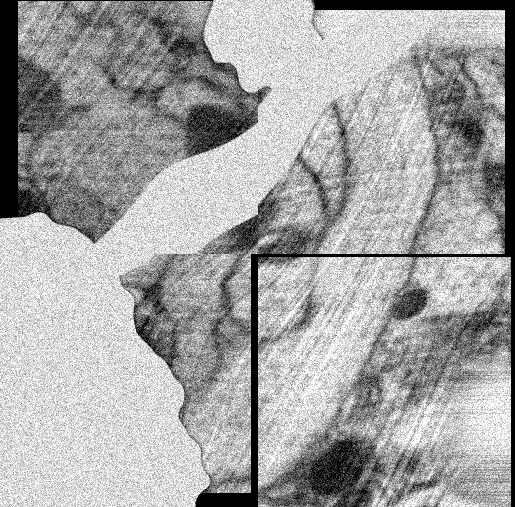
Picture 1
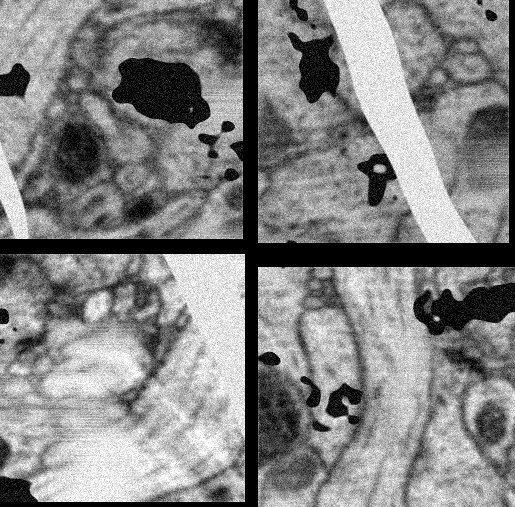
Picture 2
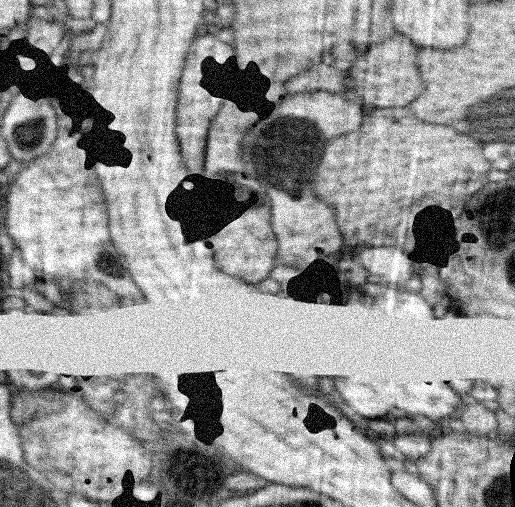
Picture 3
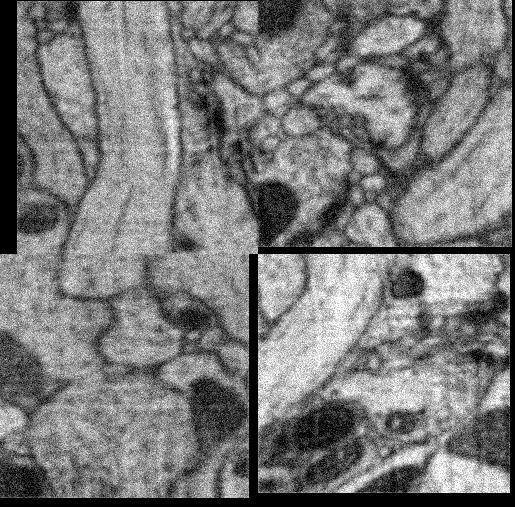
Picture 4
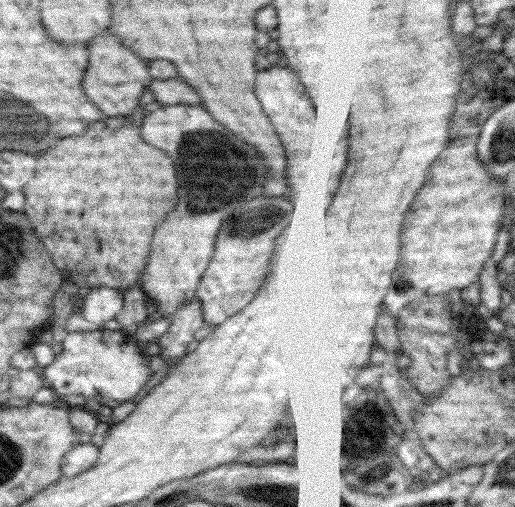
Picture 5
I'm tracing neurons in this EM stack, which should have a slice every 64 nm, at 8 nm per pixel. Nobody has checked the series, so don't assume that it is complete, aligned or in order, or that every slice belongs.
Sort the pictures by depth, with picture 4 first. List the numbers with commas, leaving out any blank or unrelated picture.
4, 1, 3, 5, 2

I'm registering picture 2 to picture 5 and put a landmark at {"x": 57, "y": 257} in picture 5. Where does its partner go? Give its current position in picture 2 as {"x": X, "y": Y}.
{"x": 56, "y": 274}

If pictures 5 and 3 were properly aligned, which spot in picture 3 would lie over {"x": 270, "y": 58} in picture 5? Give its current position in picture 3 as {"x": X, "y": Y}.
{"x": 214, "y": 33}

